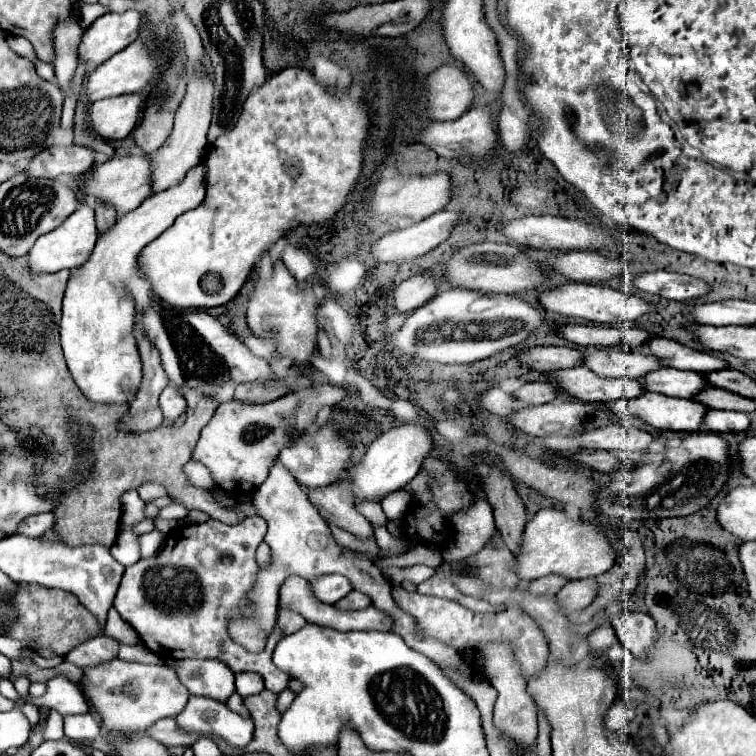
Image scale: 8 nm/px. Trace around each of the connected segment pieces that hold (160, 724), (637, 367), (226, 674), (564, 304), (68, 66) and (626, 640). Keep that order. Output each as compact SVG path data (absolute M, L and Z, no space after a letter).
M171 717L161 719L155 725L151 725L149 731L147 731L147 735L153 737L155 741L167 745L167 747L173 747L173 745L187 745L187 747L191 747L193 741L199 739L199 737L191 737L187 733L179 733L177 723Z
M615 347L589 349L583 357L583 365L599 377L623 379L641 379L649 371L659 369L659 363L653 357L647 357L639 351L621 351Z
M185 659L175 667L179 681L191 691L191 695L209 697L225 703L235 691L235 675L221 661Z
M565 283L555 289L547 289L537 295L537 303L545 311L553 311L563 317L577 317L585 319L591 323L601 323L601 325L611 325L611 323L629 323L639 319L643 313L653 309L653 303L643 301L639 297L629 297L621 293L619 289L613 287L603 287L603 285L587 285L587 283Z
M61 21L55 25L53 37L55 37L55 59L53 67L59 79L59 85L63 91L69 89L71 77L77 67L75 59L75 43L79 43L79 35L83 35L83 29L77 23Z
M625 609L611 619L611 625L617 633L619 643L641 659L645 657L645 651L653 645L653 637L657 637L655 621L647 613Z

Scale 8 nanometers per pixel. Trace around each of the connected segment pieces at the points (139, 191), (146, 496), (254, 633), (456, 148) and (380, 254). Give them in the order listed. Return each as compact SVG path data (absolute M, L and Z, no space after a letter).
M145 155L139 157L113 157L99 167L93 167L93 177L89 177L83 185L81 191L83 195L89 195L89 201L99 201L103 205L113 207L119 215L129 213L131 209L139 207L143 199L147 199L151 193L147 193L147 159Z
M151 483L139 487L137 491L139 491L139 497L141 497L145 503L149 503L149 501L153 501L153 499L157 499L157 497L165 497L165 495L167 495L167 493L163 493L163 485L151 485Z
M275 461L267 481L255 491L253 505L257 509L257 515L261 515L269 525L265 543L271 547L271 561L269 561L267 569L259 569L257 581L249 589L251 593L245 595L247 607L229 619L227 631L235 643L239 643L249 653L263 651L263 647L267 643L265 639L269 637L269 633L275 627L277 605L279 605L279 587L283 585L283 581L287 577L291 577L291 575L319 577L319 575L339 573L351 581L353 589L367 593L373 599L373 605L377 605L381 611L385 611L393 617L393 621L395 621L393 633L401 635L411 649L421 651L423 655L427 655L431 661L435 661L441 667L451 667L451 669L457 669L457 673L461 671L463 677L471 677L467 663L461 659L461 655L455 649L451 649L439 641L423 639L417 635L415 621L411 619L411 615L403 613L399 609L399 605L395 605L395 601L391 597L391 583L381 575L381 571L373 565L373 561L335 543L327 521L323 521L323 517L319 517L319 511L315 511L315 507L307 501L307 495L303 493L301 485L291 477L291 473L287 473L287 469L283 469L283 465L279 465L279 461Z
M469 109L467 113L463 113L455 121L435 121L435 123L427 125L425 129L421 129L417 133L415 141L423 143L429 149L433 149L441 157L461 157L461 155L483 157L483 155L493 151L495 141L497 141L497 133L495 133L493 117L491 117L489 111L485 111L485 109Z
M439 211L431 217L383 235L371 245L371 255L377 263L401 263L425 255L441 245L453 227L459 223L459 215L451 211Z

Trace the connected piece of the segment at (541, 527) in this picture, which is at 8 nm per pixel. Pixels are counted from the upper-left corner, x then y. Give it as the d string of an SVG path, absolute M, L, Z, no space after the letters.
M541 509L527 525L521 537L521 547L515 557L515 575L521 581L535 581L547 575L559 575L569 581L597 577L611 569L617 561L615 549L603 533L585 521L573 521L557 509Z

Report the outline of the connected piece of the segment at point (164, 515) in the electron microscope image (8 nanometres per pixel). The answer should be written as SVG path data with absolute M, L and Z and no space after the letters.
M175 501L173 505L169 505L169 507L165 507L165 509L161 509L159 513L157 513L157 517L159 519L185 519L187 517L187 509L183 507L183 505L179 505L179 501Z

